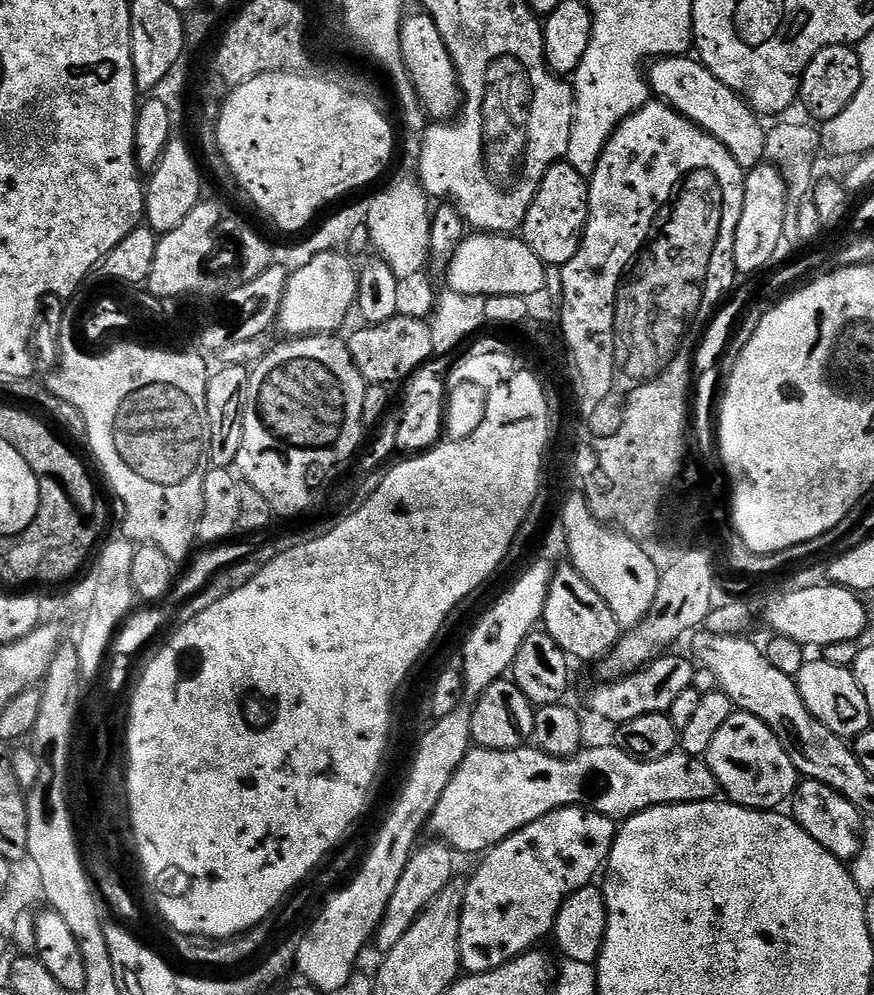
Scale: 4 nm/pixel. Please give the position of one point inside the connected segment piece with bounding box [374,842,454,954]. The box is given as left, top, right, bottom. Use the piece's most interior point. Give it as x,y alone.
429,870

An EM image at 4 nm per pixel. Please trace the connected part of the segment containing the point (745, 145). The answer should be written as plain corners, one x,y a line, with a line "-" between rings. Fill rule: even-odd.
661,56
651,61
646,72
648,87
655,99
669,104
675,112
681,112
706,134
718,138
726,150
738,162
738,166
751,170
765,163
768,152
768,132
760,113
740,93
730,90
726,82
718,82
714,74
700,63
699,59
687,56

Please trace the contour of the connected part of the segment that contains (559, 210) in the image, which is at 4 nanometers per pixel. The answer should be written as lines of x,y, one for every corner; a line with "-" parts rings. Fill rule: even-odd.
561,162
546,170
542,186
524,219
522,238
538,254
545,266
562,266
578,254
584,245
584,228
588,224
588,180
574,164

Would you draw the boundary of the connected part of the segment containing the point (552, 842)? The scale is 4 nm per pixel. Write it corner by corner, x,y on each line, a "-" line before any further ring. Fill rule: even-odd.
587,806
560,808
557,812
530,822
522,830
513,832
495,848
488,849
476,873
468,880
466,902
460,923
460,966
465,973
479,974
501,968
517,960
525,952
533,951
544,935
556,926
558,910
570,894
585,888
601,875
618,831
617,821

